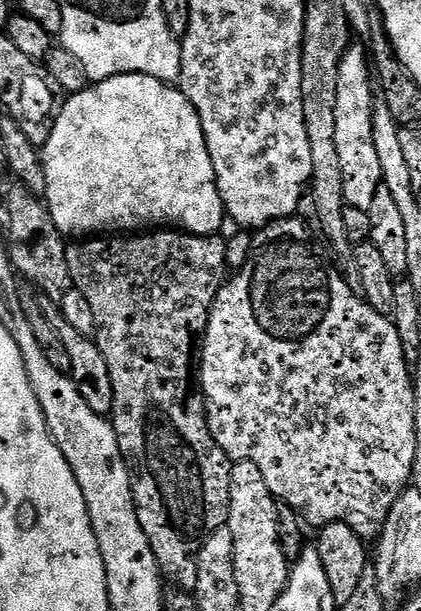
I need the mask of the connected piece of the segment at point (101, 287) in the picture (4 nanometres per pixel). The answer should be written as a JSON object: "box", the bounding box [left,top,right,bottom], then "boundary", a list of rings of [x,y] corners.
{"box":[65,230,233,593],"boundary":[[[149,230],[146,236],[142,234],[117,234],[112,238],[85,238],[80,242],[73,242],[68,245],[65,249],[65,257],[67,258],[67,270],[69,271],[69,278],[74,289],[77,289],[85,298],[87,298],[88,305],[91,306],[92,313],[95,314],[95,339],[99,350],[103,354],[103,359],[107,361],[107,370],[111,374],[111,390],[115,390],[115,402],[113,403],[113,411],[111,413],[111,423],[115,430],[115,438],[119,442],[119,450],[125,456],[125,460],[129,464],[129,474],[133,477],[133,501],[137,507],[137,513],[139,514],[139,526],[143,526],[143,534],[147,534],[147,538],[151,542],[151,550],[155,550],[155,558],[157,559],[157,565],[161,567],[162,577],[172,587],[181,588],[184,592],[192,593],[193,587],[195,586],[195,578],[197,577],[197,555],[199,550],[203,546],[205,539],[212,534],[215,530],[226,527],[228,522],[228,510],[229,503],[231,502],[231,472],[233,464],[229,459],[229,455],[218,446],[215,442],[215,438],[211,434],[209,429],[209,418],[205,415],[205,397],[201,394],[201,381],[199,379],[199,361],[201,359],[201,341],[205,339],[205,331],[209,325],[209,312],[213,309],[213,303],[217,297],[217,292],[221,289],[221,285],[225,283],[227,279],[227,271],[225,272],[225,263],[229,260],[229,252],[225,249],[225,244],[220,239],[220,235],[214,234],[212,236],[192,236],[190,232],[182,232],[180,230]]]}

